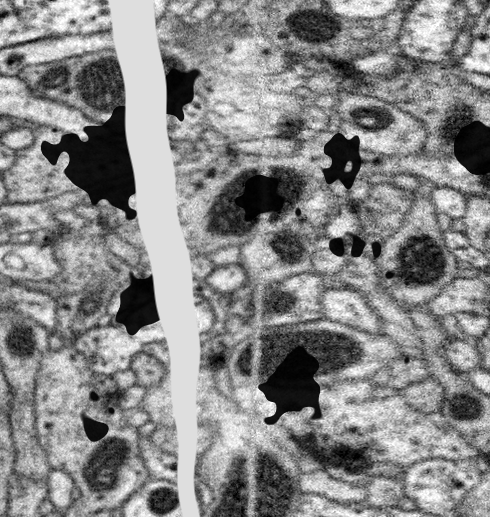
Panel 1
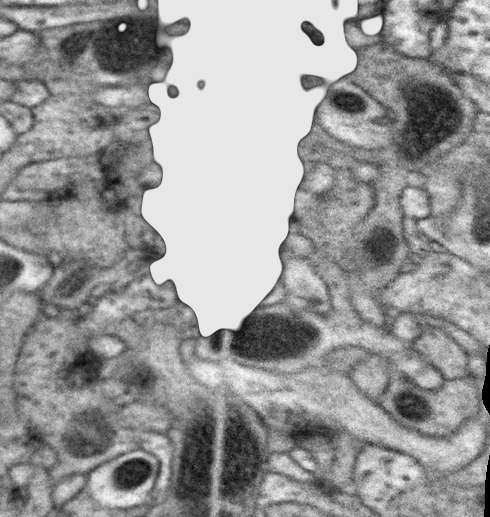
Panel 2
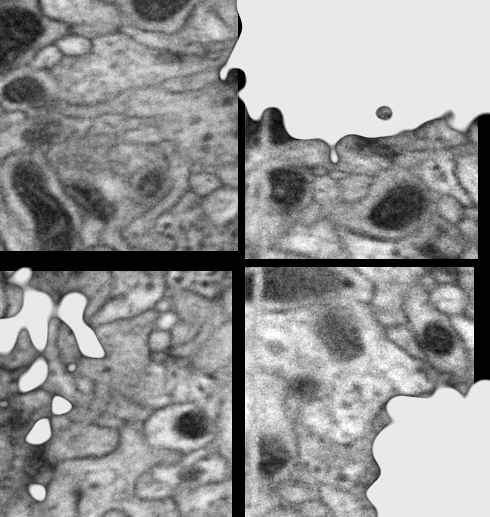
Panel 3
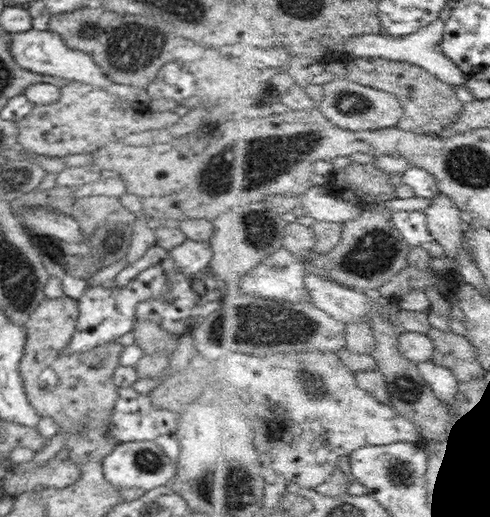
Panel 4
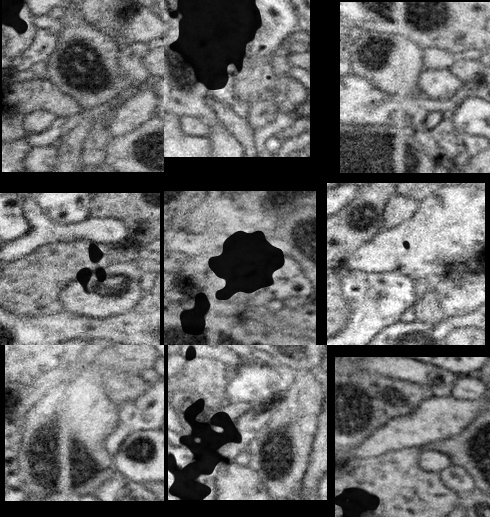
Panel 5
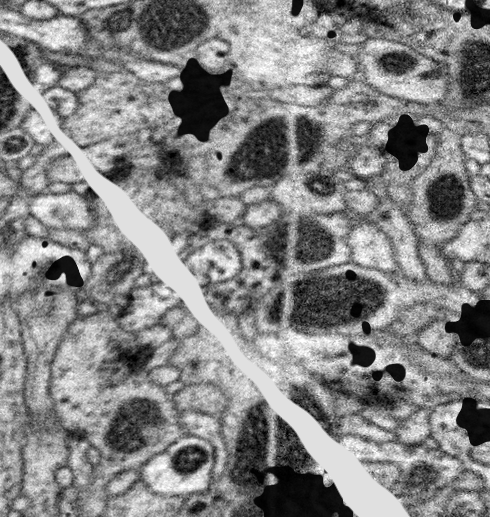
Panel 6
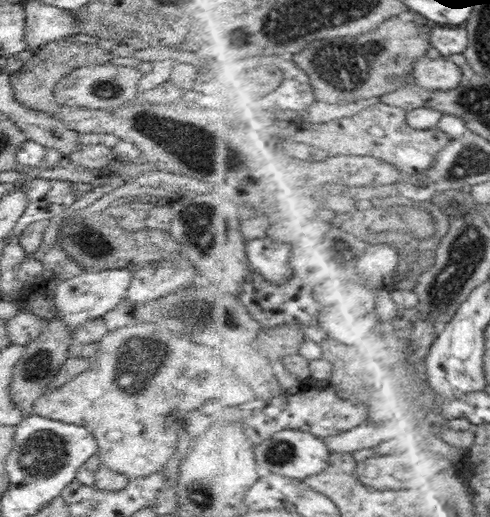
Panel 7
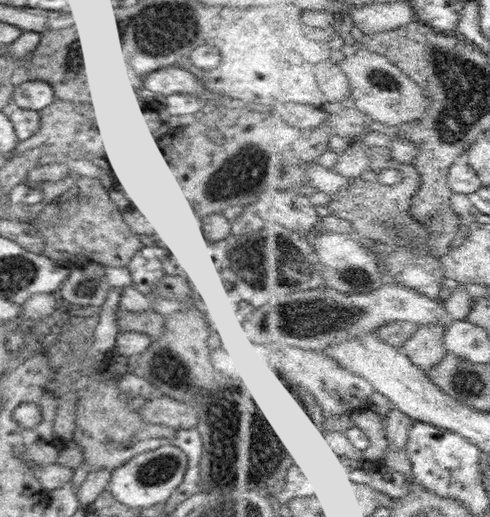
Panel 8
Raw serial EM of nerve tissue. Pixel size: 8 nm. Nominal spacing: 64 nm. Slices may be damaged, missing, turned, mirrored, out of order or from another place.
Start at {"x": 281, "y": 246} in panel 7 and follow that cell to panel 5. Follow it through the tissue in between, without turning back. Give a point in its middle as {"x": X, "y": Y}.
{"x": 440, "y": 85}

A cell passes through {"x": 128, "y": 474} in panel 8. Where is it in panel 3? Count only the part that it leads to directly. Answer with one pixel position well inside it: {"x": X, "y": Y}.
{"x": 184, "y": 428}

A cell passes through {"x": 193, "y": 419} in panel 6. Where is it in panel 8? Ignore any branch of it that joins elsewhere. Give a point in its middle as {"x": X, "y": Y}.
{"x": 189, "y": 441}

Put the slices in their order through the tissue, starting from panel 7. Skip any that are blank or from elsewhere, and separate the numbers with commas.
7, 3, 4, 5, 1, 6, 2, 8

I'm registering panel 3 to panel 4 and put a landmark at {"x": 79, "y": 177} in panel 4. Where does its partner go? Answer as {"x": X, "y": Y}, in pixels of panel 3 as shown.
{"x": 111, "y": 126}

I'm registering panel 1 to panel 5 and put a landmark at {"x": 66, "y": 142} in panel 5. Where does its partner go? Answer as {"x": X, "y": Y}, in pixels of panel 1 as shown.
{"x": 442, "y": 340}

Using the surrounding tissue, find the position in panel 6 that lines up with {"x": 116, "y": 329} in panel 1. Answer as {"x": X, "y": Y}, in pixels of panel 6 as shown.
{"x": 155, "y": 287}

